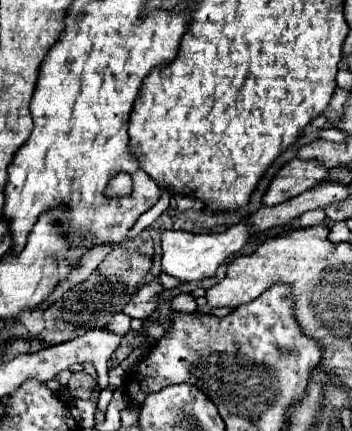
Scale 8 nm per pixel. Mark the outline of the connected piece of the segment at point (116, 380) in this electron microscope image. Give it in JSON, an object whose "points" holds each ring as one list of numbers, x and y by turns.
{"points":[[118,365,108,371,108,386,117,389,124,384,125,371]]}

